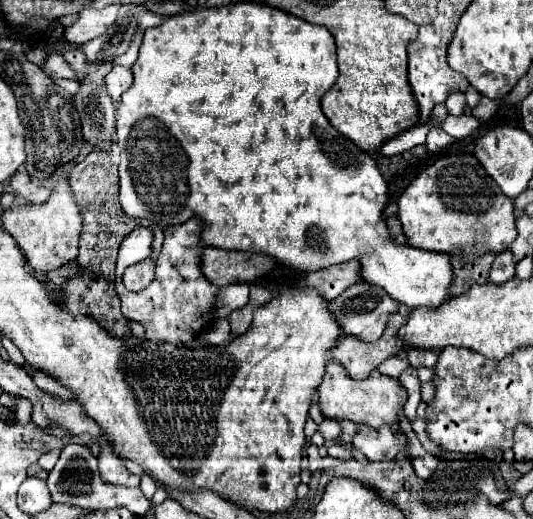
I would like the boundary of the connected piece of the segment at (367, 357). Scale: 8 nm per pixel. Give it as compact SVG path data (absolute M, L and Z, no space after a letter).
M401 313L391 315L385 333L371 345L361 343L353 337L343 337L339 341L339 347L333 349L331 357L341 361L353 379L365 379L373 369L379 367L379 363L383 363L387 357L397 355L405 347L403 339L397 335L399 327L403 327L405 321L407 319Z

